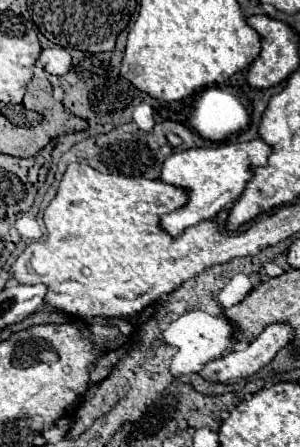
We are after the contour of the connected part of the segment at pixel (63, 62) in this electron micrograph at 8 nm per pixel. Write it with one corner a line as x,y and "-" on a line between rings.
52,46
52,48
42,50
42,54
36,62
36,66
44,68
48,74
56,74
56,76
68,74
70,64
72,64
72,58
70,58
68,50
62,46

